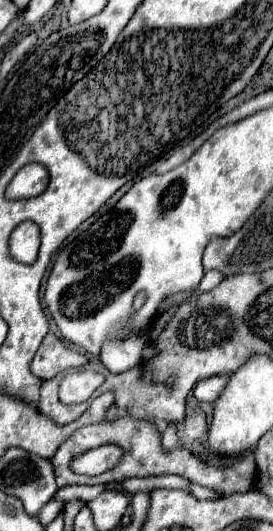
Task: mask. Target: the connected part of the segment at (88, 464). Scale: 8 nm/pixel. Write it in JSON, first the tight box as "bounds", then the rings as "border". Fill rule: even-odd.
{"bounds":[71,445,123,475],"border":[[[101,445],[101,447],[95,447],[95,449],[79,455],[77,459],[73,459],[71,467],[75,473],[99,475],[99,473],[105,473],[111,467],[115,467],[121,457],[123,457],[123,451],[119,445]]]}

